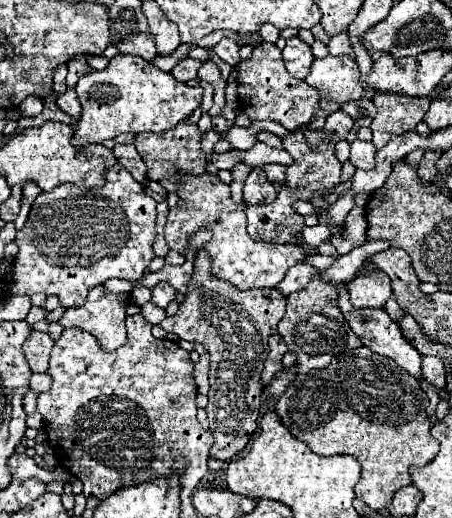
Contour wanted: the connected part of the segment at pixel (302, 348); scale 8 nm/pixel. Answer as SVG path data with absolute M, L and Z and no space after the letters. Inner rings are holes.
M318 273L312 277L306 289L292 293L286 297L286 315L278 323L278 333L284 337L288 349L298 357L298 373L308 373L312 369L322 369L332 361L332 357L362 347L360 337L348 329L344 315L340 313L338 305L338 289L326 283Z

